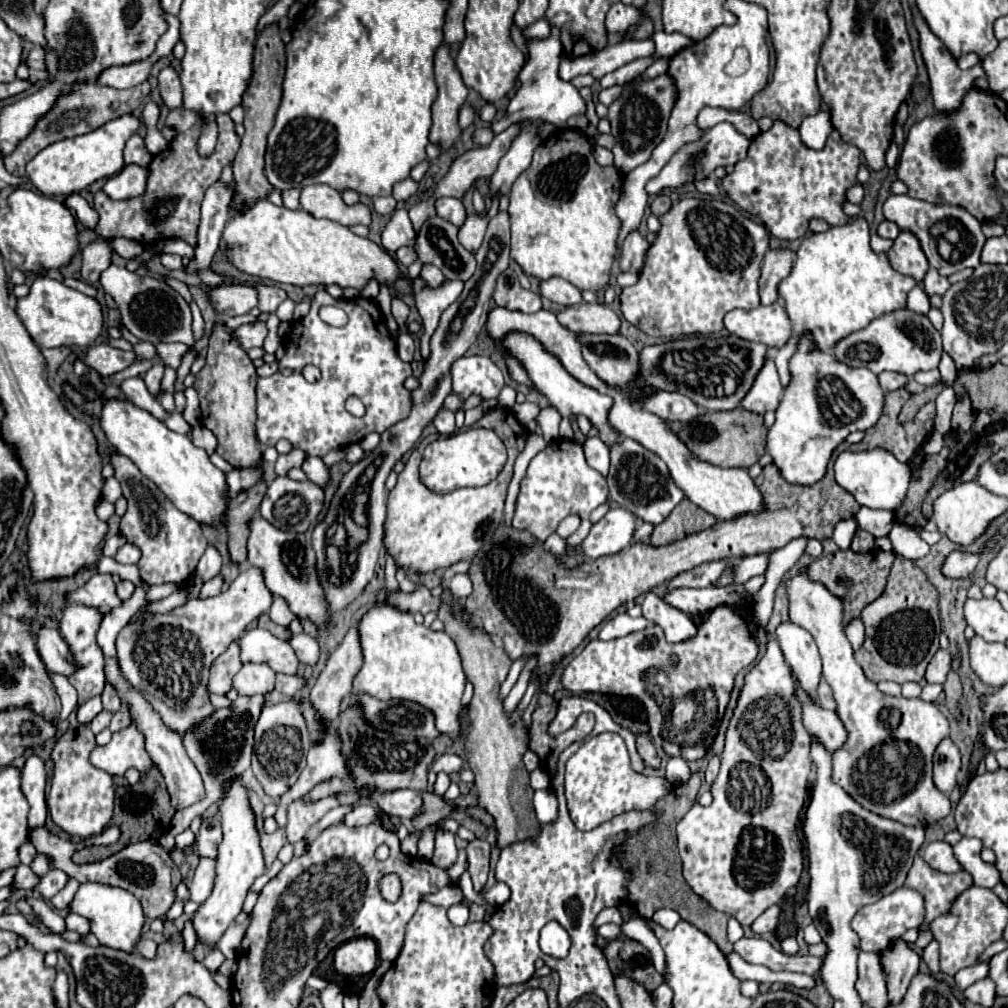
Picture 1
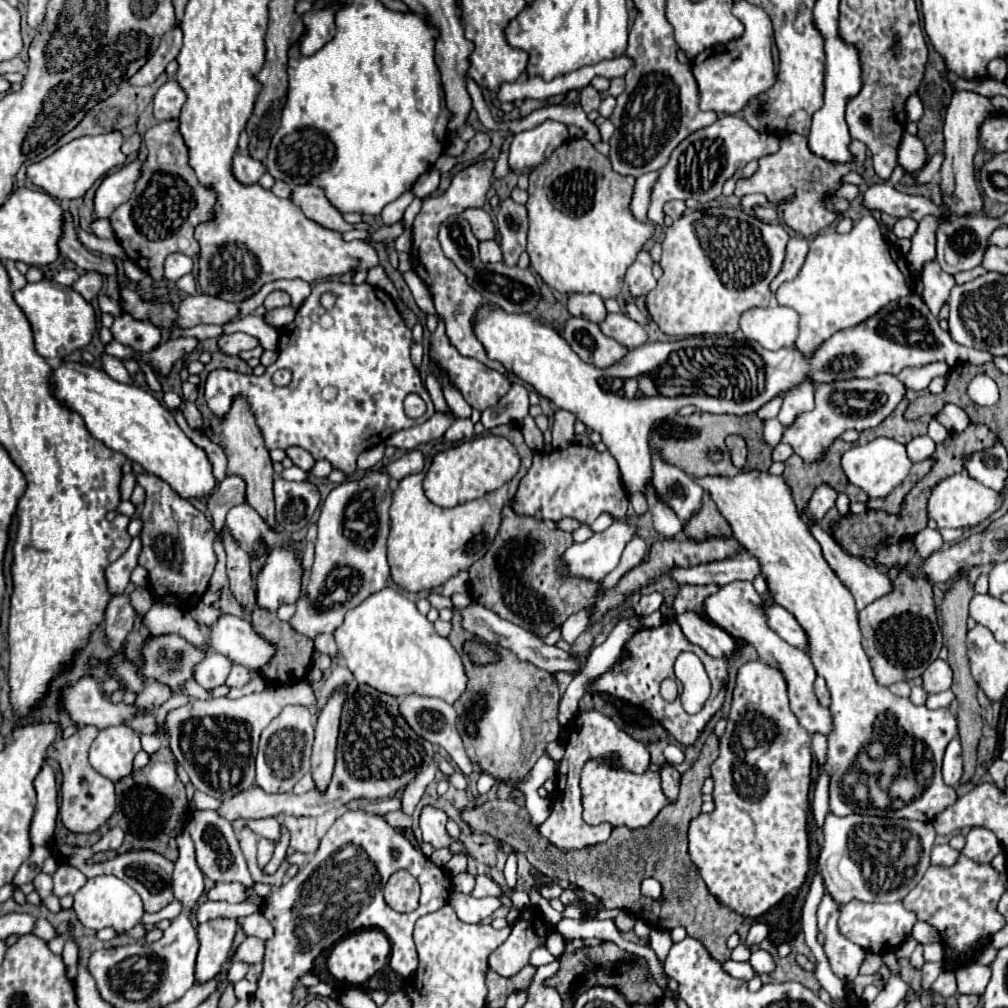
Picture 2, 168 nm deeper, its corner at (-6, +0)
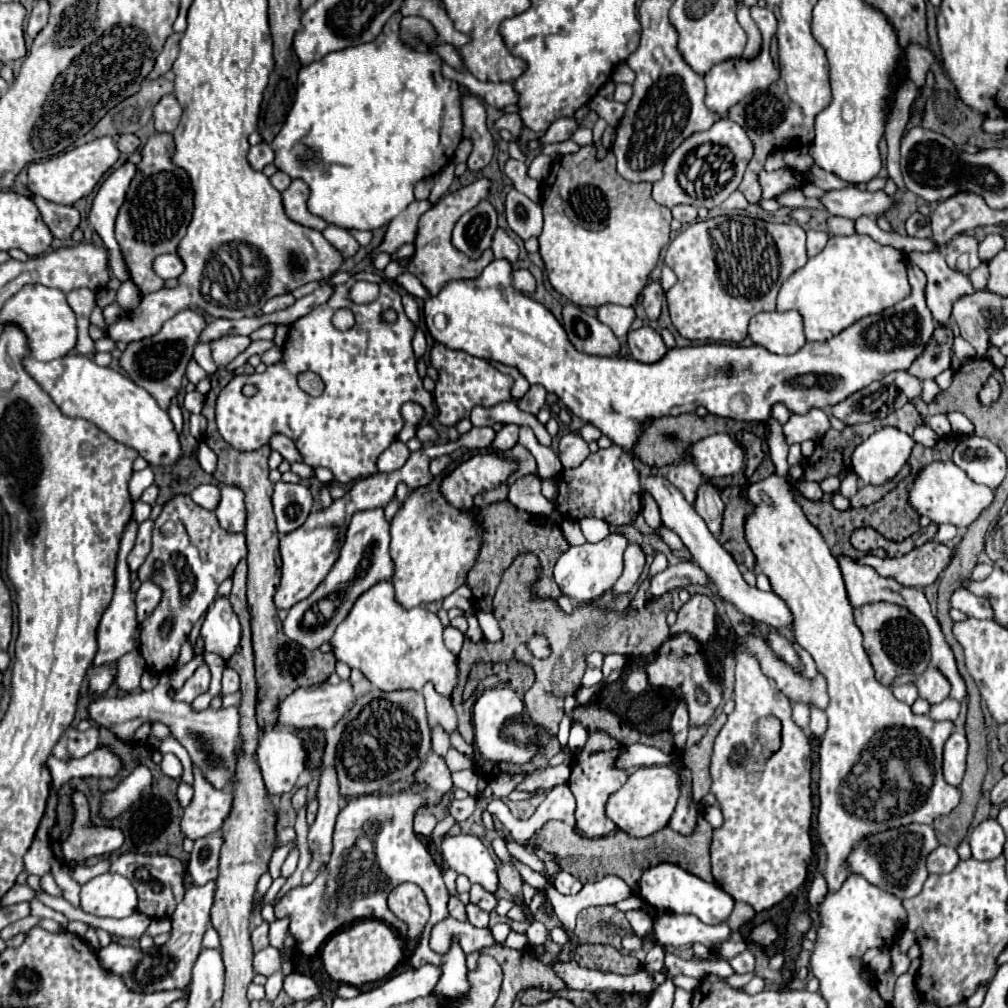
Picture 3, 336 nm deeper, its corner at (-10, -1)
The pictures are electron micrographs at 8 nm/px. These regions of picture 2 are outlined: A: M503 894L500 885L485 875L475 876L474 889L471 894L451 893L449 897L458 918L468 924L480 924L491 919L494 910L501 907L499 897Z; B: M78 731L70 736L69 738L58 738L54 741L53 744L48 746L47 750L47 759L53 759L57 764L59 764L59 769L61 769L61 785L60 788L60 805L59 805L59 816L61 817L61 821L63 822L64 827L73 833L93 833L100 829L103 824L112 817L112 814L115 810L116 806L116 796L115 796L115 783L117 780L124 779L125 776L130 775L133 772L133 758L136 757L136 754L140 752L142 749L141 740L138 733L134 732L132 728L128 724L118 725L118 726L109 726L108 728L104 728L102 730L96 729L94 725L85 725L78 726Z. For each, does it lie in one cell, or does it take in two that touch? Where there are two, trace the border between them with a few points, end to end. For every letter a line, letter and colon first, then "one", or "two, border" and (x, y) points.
A: two, border (470, 895), (475, 897), (498, 897)
B: two, border (99, 730), (88, 749), (88, 762), (101, 775), (115, 782)

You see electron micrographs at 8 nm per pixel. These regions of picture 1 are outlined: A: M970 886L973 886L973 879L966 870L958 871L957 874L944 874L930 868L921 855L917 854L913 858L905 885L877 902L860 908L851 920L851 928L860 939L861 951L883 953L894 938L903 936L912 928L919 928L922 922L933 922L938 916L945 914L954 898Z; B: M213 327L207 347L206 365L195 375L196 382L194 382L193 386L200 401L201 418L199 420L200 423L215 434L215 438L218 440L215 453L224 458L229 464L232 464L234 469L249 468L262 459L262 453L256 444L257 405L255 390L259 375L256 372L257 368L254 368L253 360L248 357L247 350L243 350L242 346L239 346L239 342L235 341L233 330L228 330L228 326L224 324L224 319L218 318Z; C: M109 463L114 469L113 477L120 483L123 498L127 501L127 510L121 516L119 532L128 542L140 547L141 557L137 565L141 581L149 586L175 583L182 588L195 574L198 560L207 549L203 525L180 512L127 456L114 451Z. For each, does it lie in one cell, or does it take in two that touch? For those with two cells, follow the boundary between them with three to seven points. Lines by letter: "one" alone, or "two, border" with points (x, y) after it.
A: two, border (904, 885), (915, 889), (922, 896), (925, 920)
B: one
C: one

